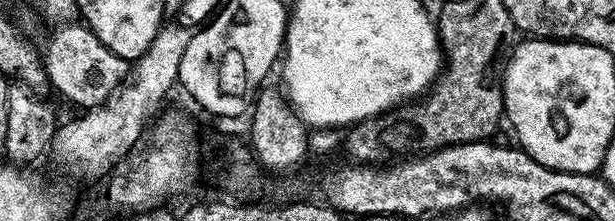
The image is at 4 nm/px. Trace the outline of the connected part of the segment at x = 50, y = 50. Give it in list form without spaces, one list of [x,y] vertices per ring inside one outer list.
[[[75,21],[53,28],[46,48],[41,48],[42,66],[46,68],[49,86],[54,86],[78,109],[89,109],[106,102],[106,99],[121,87],[128,75],[127,60],[112,53],[90,32],[90,28]]]

